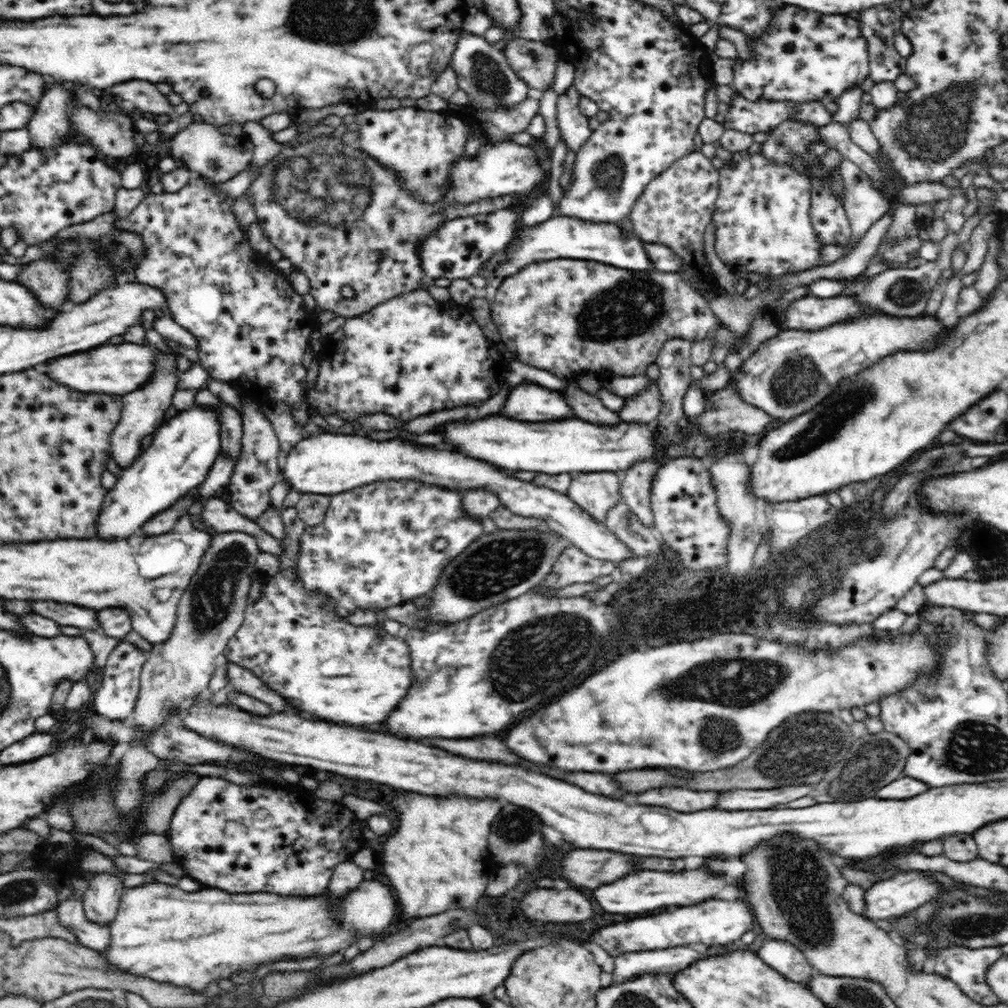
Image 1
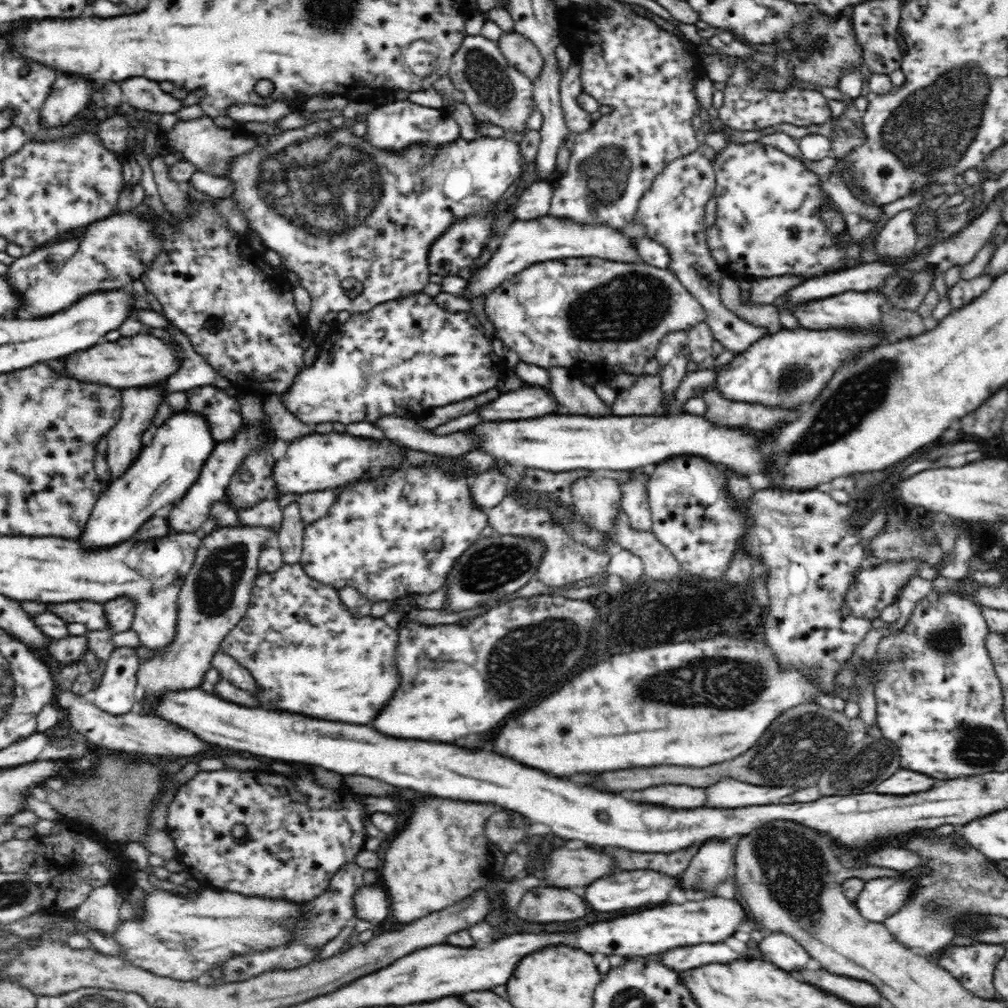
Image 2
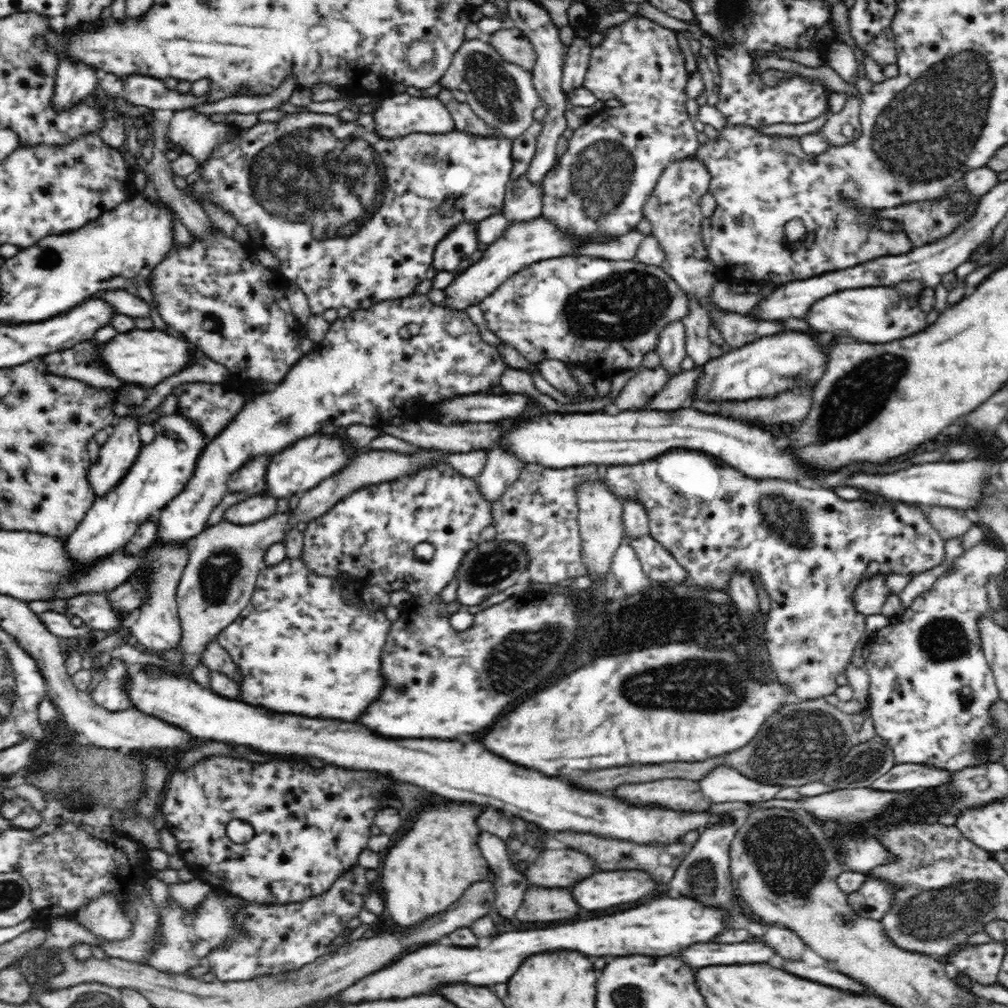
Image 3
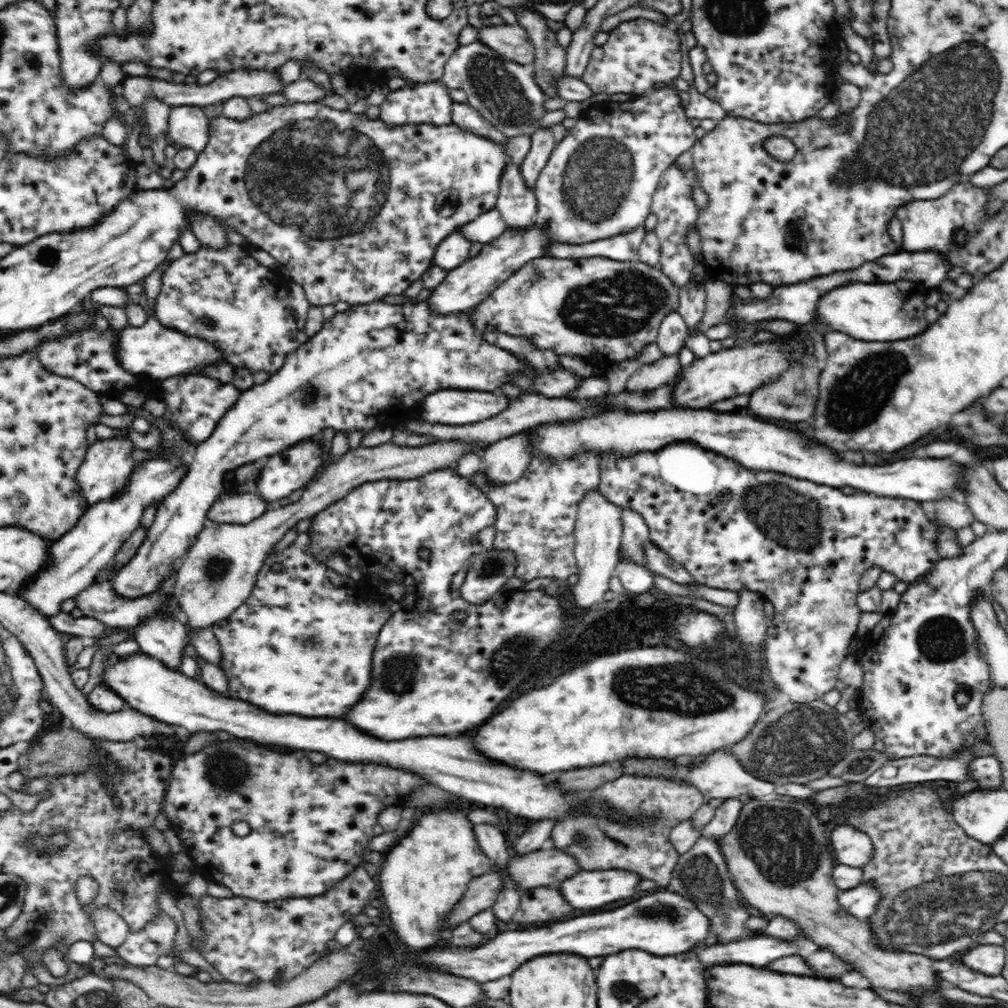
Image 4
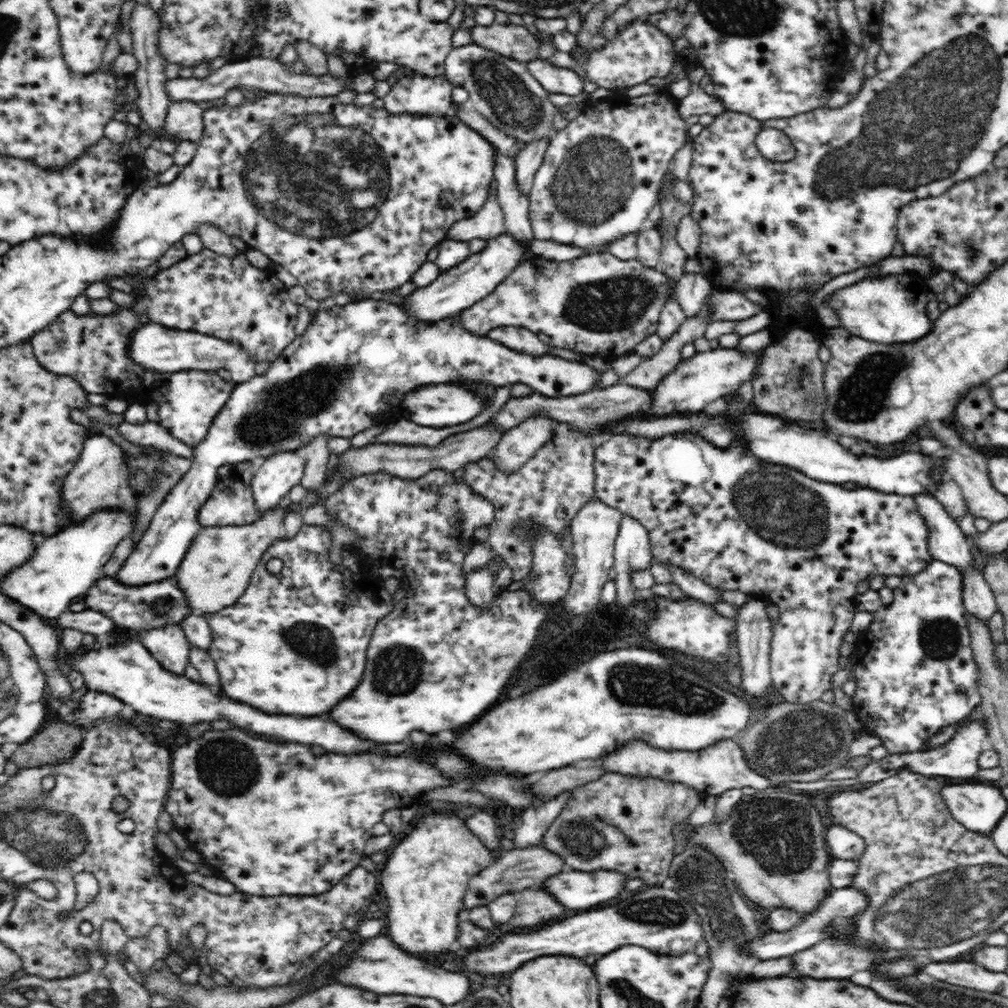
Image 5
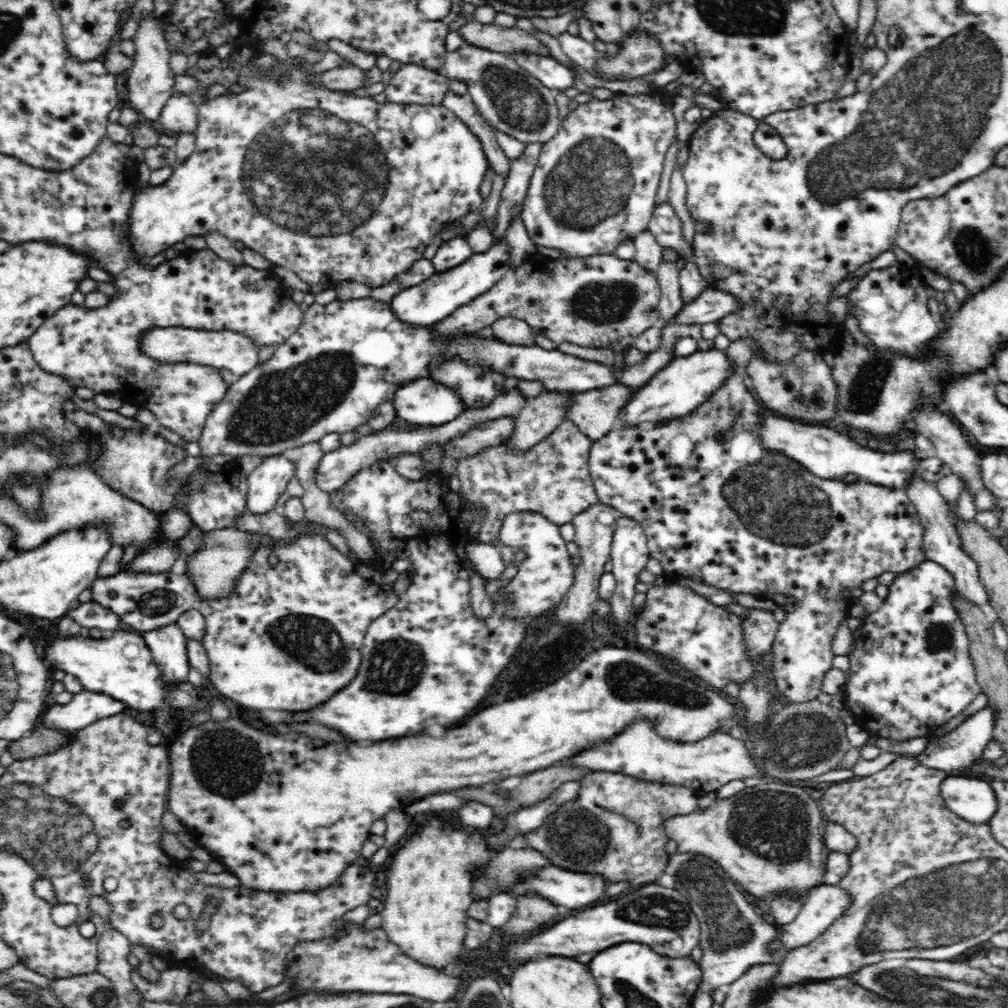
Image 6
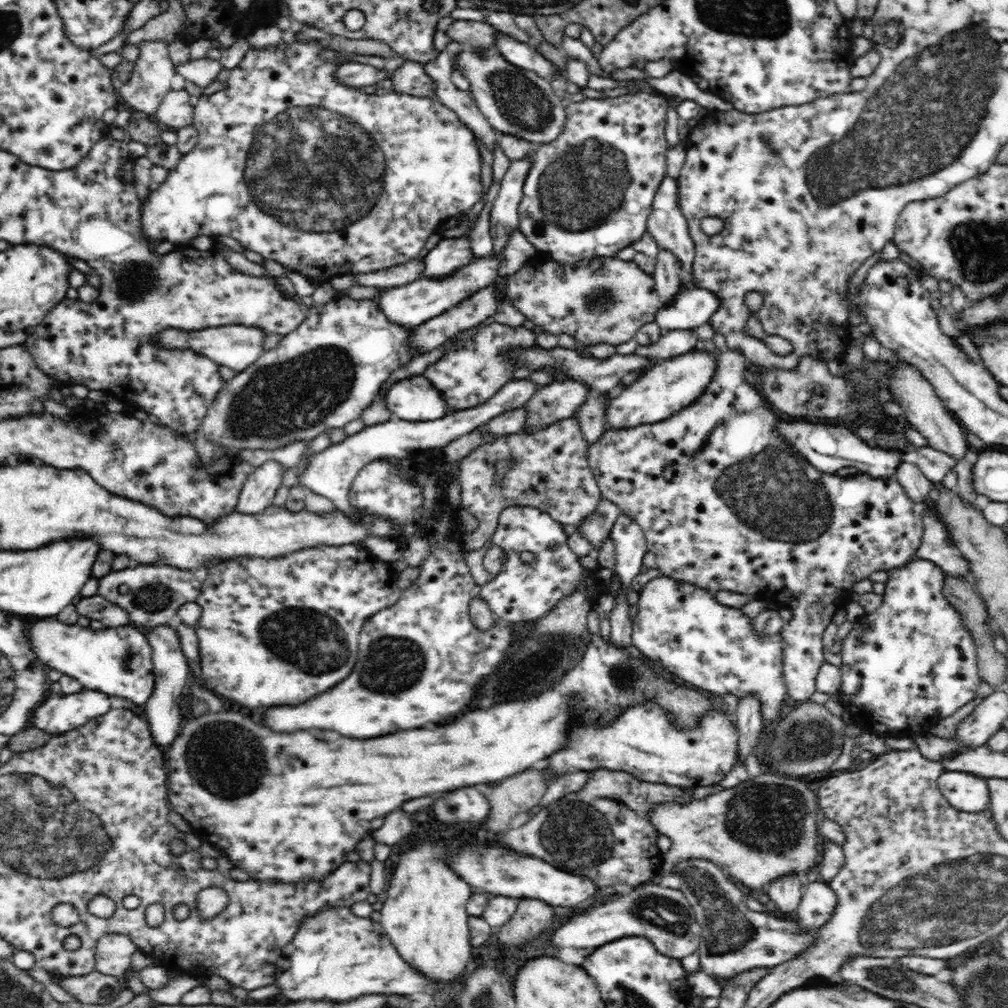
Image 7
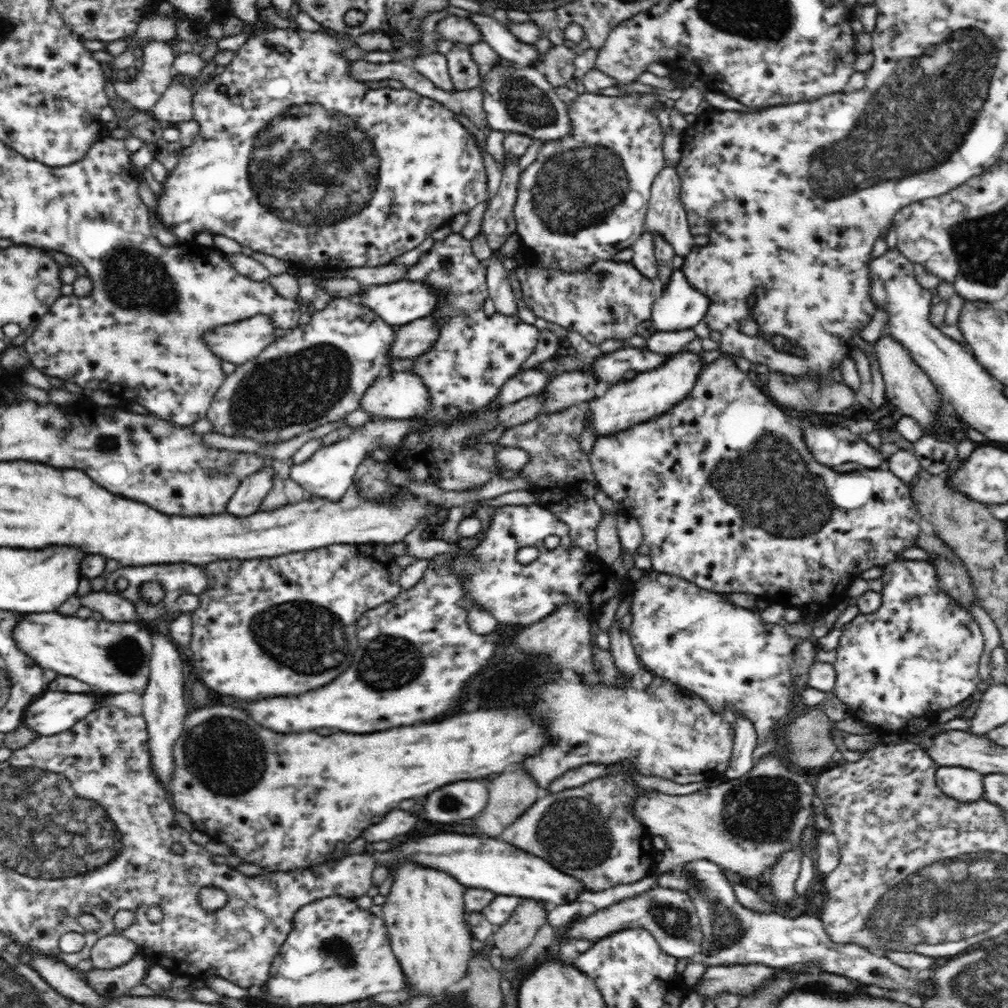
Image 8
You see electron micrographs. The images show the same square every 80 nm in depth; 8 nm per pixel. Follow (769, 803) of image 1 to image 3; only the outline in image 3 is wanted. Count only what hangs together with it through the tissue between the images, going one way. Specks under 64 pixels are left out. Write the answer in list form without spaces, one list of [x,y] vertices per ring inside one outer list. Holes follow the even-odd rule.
[[[716,767],[698,780],[704,798],[711,804],[724,802],[746,802],[752,804],[766,803],[774,800],[782,790],[780,785],[770,785],[750,780],[732,767]]]

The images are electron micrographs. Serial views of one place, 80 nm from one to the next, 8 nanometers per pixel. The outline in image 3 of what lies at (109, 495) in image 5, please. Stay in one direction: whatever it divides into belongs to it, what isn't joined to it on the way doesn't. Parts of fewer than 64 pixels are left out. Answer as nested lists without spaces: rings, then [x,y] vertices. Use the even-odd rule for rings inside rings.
[[[139,416],[116,418],[107,441],[99,448],[99,462],[91,463],[86,479],[96,498],[108,494],[130,470],[144,445],[138,437]]]

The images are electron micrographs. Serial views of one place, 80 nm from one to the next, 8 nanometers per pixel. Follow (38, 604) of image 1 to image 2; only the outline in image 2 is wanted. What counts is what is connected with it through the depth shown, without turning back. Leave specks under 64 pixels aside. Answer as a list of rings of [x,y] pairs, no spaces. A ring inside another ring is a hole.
[[[91,600],[64,602],[64,604],[48,604],[48,612],[60,617],[62,621],[79,622],[88,631],[114,631],[108,625],[108,617],[104,615],[104,605]]]

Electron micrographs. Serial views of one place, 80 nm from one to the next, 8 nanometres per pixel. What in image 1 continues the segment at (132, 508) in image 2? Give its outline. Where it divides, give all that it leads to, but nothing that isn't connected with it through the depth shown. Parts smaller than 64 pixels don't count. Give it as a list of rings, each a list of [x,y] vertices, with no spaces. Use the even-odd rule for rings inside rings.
[[[196,405],[186,411],[180,411],[176,416],[165,421],[152,435],[152,443],[143,450],[138,458],[120,472],[112,489],[106,492],[102,500],[102,510],[98,514],[98,528],[94,538],[113,541],[125,539],[138,534],[143,524],[146,524],[154,515],[170,508],[182,497],[193,493],[208,476],[212,464],[215,464],[220,454],[220,419],[219,414],[212,407]]]

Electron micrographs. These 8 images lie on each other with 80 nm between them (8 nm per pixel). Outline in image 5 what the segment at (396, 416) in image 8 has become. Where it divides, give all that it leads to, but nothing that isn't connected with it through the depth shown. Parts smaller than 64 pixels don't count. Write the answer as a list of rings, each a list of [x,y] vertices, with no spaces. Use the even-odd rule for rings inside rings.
[[[428,384],[420,386],[404,396],[402,408],[406,419],[419,424],[420,426],[432,426],[440,428],[444,426],[454,426],[464,424],[476,418],[482,410],[486,410],[489,404],[484,401],[482,395],[472,393],[457,384]]]

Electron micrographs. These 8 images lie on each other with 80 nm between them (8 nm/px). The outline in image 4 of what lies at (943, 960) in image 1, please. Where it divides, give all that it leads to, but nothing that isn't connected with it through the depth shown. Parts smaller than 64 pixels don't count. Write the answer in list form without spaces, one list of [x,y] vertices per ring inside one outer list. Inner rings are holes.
[[[975,945],[968,952],[958,957],[957,962],[968,965],[968,968],[986,976],[1000,975],[1005,965],[1006,951],[1002,945]]]

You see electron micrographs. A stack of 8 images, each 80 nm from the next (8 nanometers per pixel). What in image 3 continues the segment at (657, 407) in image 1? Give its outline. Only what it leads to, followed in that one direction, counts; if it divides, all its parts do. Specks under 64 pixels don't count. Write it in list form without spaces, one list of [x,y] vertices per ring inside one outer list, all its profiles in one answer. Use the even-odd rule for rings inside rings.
[[[663,366],[658,368],[642,368],[636,371],[636,374],[626,382],[624,388],[620,391],[620,394],[616,396],[613,404],[619,410],[619,412],[632,411],[646,411],[648,408],[648,402],[656,396],[663,388],[664,385],[670,380],[671,374]]]

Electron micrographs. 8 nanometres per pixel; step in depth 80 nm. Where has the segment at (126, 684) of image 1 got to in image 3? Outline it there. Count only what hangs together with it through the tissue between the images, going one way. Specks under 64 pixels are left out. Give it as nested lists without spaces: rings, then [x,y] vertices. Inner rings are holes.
[[[112,659],[106,667],[104,680],[96,686],[92,699],[110,712],[130,709],[133,704],[125,690],[130,667],[119,659]]]

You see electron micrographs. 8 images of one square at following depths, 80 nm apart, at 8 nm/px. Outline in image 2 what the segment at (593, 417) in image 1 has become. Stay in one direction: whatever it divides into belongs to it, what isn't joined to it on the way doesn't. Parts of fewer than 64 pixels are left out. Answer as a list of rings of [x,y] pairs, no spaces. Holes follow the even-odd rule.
[[[552,366],[546,369],[550,373],[550,386],[548,391],[552,393],[560,406],[565,409],[565,412],[588,417],[608,417],[611,415],[610,409],[607,404],[596,394],[592,388],[590,381],[584,379],[577,379],[570,375],[567,368],[563,366]]]

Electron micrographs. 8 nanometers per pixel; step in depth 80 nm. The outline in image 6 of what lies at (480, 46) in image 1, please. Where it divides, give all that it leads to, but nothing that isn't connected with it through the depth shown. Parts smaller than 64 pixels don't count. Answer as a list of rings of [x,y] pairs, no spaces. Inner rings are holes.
[[[464,42],[458,49],[446,53],[443,69],[444,75],[450,80],[459,80],[467,86],[467,92],[470,94],[474,107],[494,129],[524,143],[544,144],[556,136],[561,122],[554,99],[555,91],[546,88],[540,80],[520,67],[509,54],[468,45]]]

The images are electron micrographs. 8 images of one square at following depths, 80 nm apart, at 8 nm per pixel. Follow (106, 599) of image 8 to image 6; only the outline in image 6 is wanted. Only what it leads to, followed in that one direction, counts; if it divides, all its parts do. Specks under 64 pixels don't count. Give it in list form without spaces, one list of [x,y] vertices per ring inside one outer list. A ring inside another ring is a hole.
[[[93,600],[81,603],[77,608],[67,612],[70,619],[87,629],[97,628],[103,632],[111,633],[120,629],[122,621],[107,606],[102,606]]]

